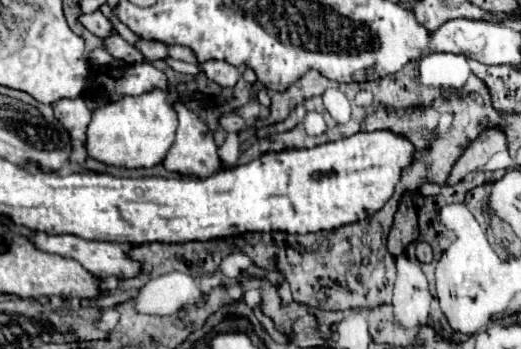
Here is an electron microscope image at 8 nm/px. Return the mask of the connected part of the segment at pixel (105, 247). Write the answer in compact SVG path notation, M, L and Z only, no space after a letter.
M35 232L33 236L33 244L43 250L43 252L51 252L51 254L59 254L63 258L73 258L77 260L87 272L91 272L93 276L115 276L115 278L129 278L129 276L135 276L139 274L141 270L141 264L131 260L127 256L127 252L123 250L121 244L115 244L115 242L95 242L95 240L83 240L79 236L73 236L73 234L59 234L59 236L47 236L43 232Z

